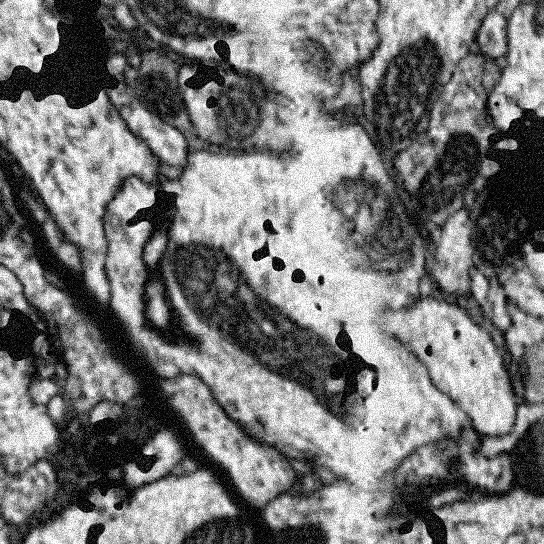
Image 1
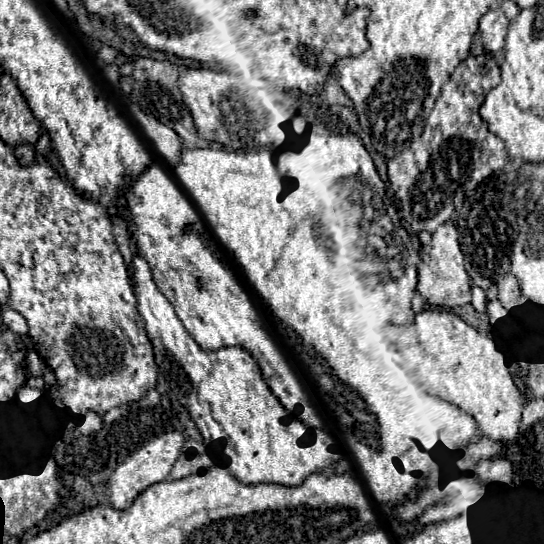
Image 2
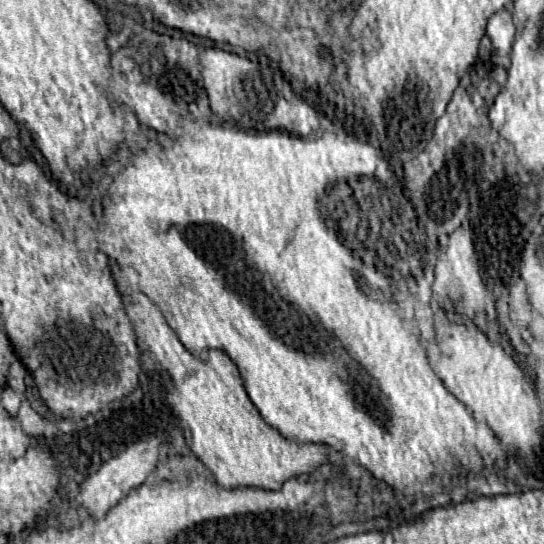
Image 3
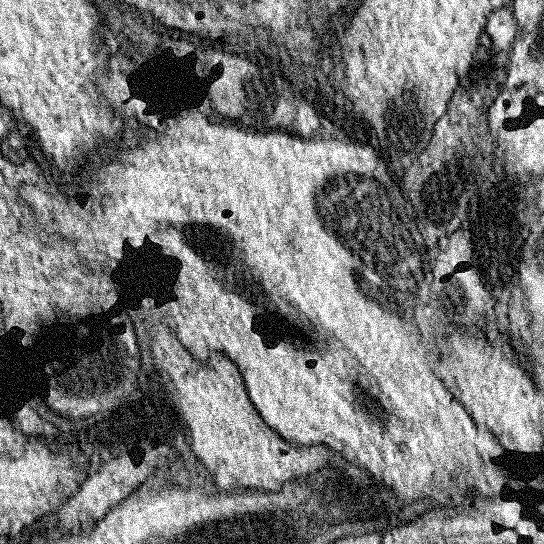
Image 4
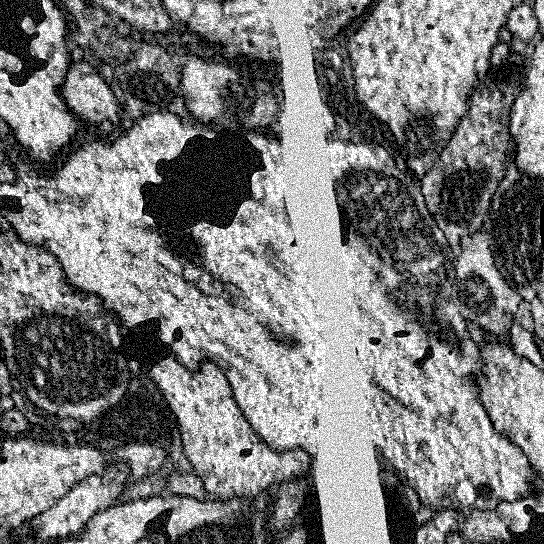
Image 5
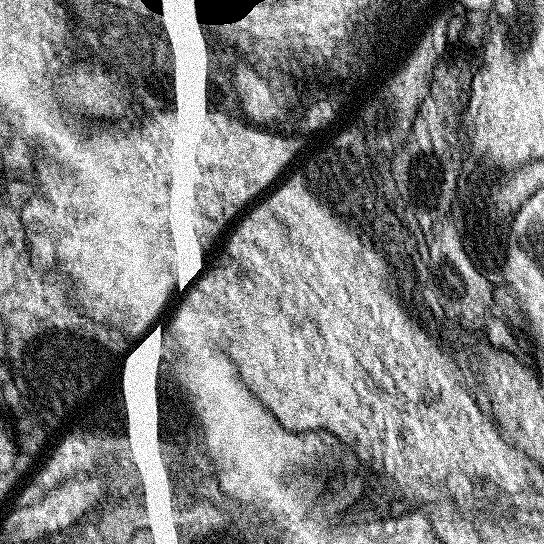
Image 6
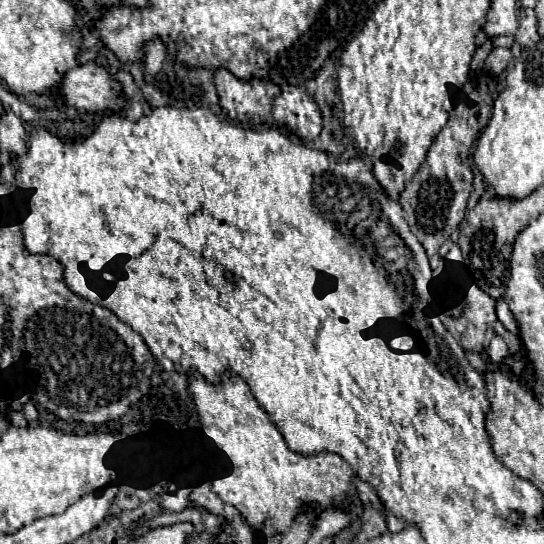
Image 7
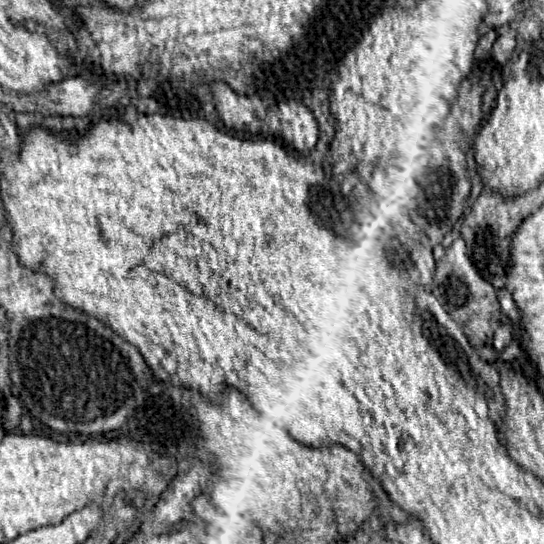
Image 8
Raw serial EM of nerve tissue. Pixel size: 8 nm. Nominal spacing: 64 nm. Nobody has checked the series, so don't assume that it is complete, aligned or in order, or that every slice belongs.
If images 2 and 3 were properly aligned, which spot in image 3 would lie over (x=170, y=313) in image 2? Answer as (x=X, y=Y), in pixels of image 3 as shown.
(x=154, y=313)

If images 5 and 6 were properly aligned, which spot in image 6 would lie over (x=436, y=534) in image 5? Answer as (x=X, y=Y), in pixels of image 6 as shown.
(x=423, y=523)

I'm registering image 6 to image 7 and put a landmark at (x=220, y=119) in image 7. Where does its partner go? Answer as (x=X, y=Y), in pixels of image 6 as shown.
(x=243, y=123)

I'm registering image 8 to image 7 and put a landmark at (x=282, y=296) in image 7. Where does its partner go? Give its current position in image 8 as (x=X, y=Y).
(x=278, y=307)

